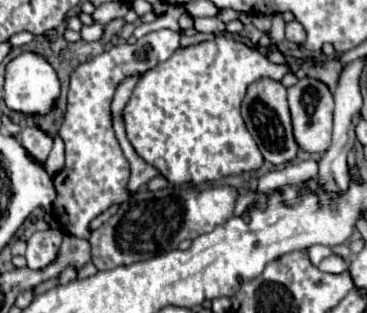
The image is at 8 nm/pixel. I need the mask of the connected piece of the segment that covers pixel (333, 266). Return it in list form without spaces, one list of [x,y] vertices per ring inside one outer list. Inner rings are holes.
[[[331,255],[331,257],[323,259],[321,265],[319,265],[319,269],[321,269],[323,273],[333,273],[333,275],[345,273],[347,267],[349,267],[349,263],[345,263],[345,261],[343,261],[341,257],[337,257],[337,255]]]

